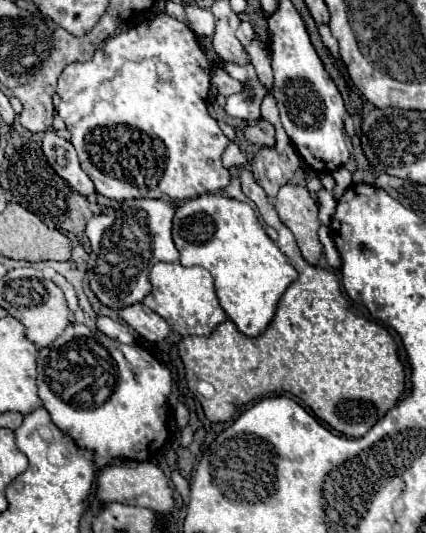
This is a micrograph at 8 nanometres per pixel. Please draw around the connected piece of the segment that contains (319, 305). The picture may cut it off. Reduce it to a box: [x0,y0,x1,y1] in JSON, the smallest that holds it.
[178,169,406,437]

